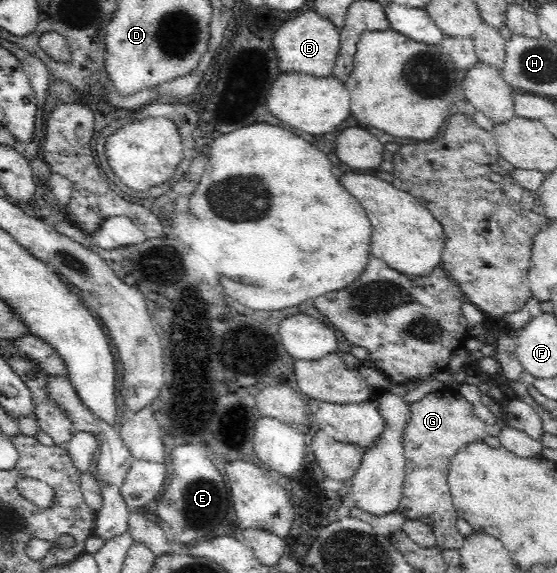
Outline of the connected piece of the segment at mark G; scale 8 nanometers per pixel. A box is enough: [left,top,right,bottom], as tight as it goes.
[393,386,506,550]

